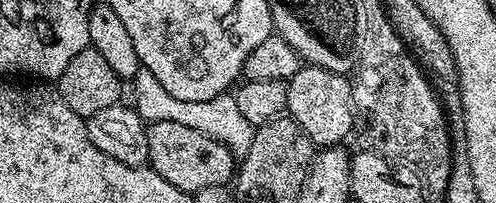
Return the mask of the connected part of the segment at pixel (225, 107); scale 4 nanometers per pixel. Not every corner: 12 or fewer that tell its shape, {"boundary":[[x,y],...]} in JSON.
{"boundary":[[145,70],[134,77],[143,120],[181,122],[216,138],[236,158],[256,128],[233,95],[172,98]]}

